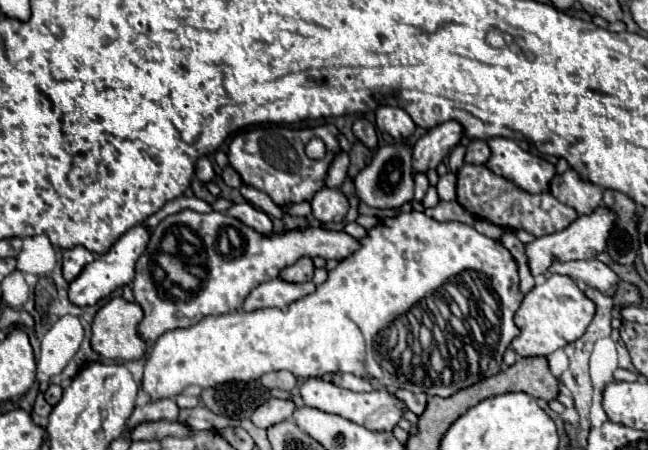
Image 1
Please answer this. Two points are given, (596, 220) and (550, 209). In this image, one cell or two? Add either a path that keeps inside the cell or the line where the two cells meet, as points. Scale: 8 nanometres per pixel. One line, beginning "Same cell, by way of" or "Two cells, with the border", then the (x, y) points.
Two cells, with the border (536, 237), (541, 238), (542, 236), (552, 235), (554, 232), (564, 230), (579, 215)

